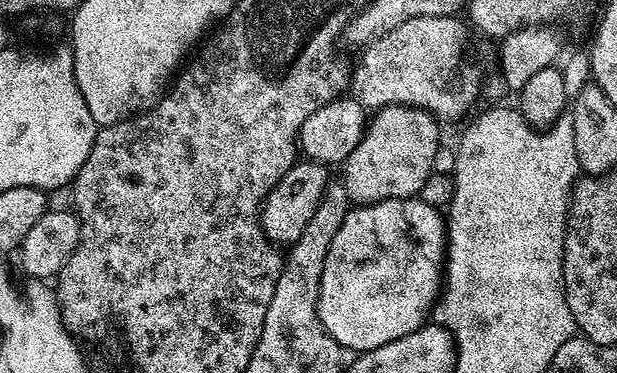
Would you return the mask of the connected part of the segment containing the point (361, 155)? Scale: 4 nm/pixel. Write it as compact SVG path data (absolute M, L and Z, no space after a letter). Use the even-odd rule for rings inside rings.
M389 105L375 114L378 115L369 119L360 144L356 144L344 163L344 181L351 203L369 204L421 195L424 180L428 180L435 169L439 119L418 106Z

